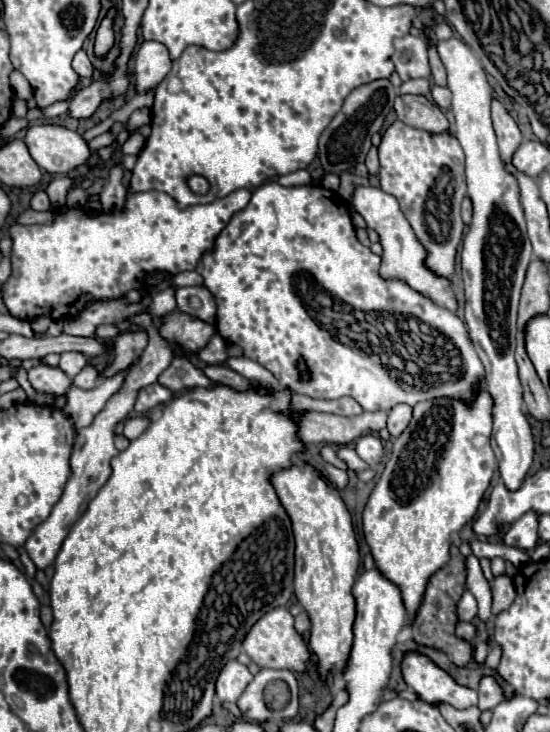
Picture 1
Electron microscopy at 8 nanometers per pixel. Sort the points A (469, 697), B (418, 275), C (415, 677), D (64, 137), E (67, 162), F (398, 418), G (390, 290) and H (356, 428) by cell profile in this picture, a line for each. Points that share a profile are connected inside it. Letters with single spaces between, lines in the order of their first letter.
A C
B
D E
F
G
H

